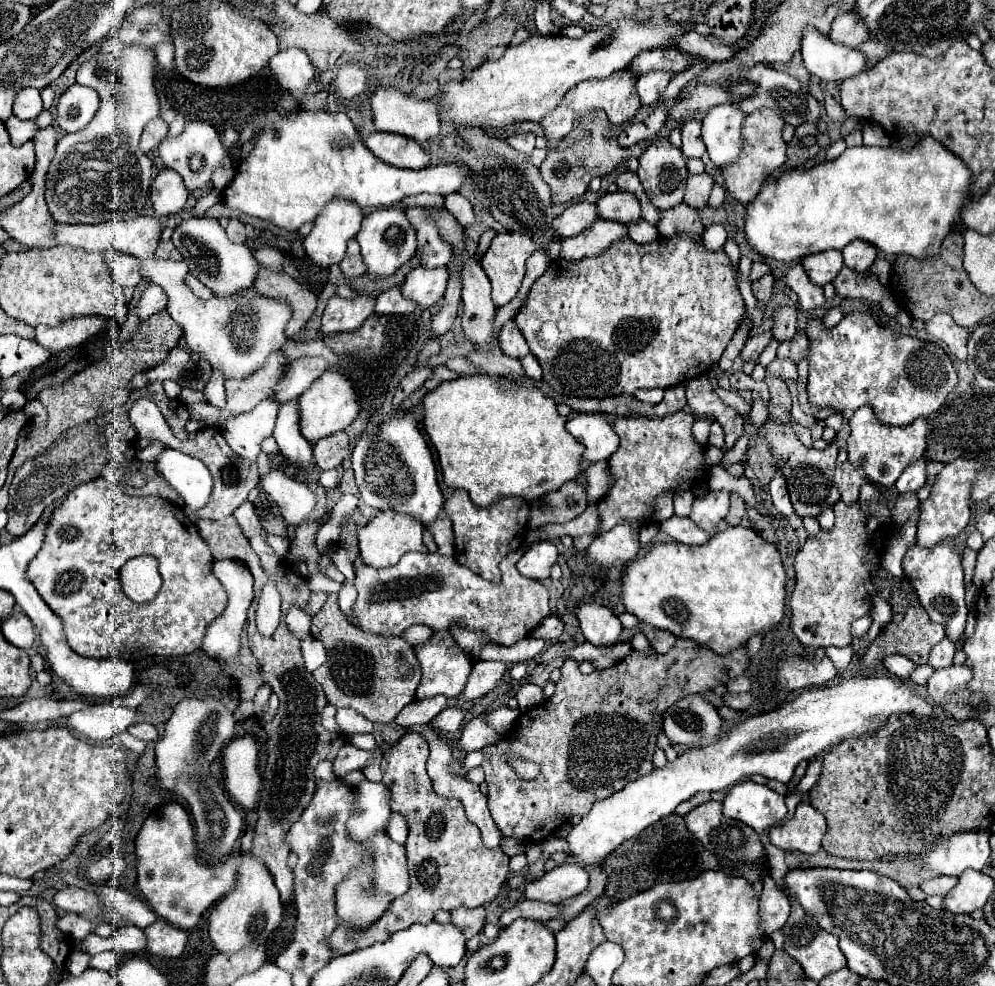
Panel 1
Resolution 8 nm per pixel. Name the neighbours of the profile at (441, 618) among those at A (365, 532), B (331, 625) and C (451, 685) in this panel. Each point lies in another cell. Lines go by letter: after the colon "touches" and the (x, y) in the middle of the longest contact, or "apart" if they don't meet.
A: touches (397, 562)
B: touches (370, 633)
C: touches (442, 630)

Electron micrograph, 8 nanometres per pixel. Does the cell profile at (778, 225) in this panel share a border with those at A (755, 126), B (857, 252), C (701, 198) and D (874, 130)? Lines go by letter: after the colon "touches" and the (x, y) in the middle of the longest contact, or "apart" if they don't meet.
A: touches (760, 189)
B: touches (865, 241)
C: apart
D: touches (877, 146)

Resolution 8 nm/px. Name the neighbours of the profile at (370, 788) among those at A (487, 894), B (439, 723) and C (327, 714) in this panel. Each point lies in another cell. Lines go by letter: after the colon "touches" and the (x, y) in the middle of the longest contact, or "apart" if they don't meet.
A: touches (389, 794)
B: apart
C: apart

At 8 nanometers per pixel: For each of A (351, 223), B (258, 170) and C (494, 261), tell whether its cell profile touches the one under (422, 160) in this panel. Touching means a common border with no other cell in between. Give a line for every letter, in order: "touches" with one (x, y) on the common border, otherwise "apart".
A: apart
B: touches (389, 163)
C: apart

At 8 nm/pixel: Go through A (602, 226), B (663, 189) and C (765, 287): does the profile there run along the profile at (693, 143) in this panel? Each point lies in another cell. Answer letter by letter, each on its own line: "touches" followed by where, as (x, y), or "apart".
A: apart
B: touches (683, 154)
C: apart

